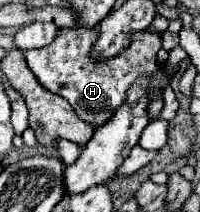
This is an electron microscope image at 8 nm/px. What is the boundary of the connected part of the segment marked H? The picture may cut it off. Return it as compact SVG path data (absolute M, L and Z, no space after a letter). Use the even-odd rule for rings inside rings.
M59 28L59 34L55 36L55 42L51 42L51 46L27 50L25 60L43 88L65 98L79 118L97 128L105 124L113 116L113 112L123 104L131 82L135 82L139 76L151 76L157 72L157 52L161 48L161 38L147 30L137 32L125 52L107 62L95 62L91 58L95 36L95 28Z

